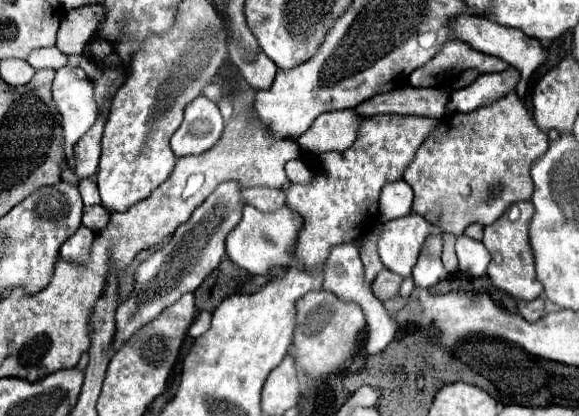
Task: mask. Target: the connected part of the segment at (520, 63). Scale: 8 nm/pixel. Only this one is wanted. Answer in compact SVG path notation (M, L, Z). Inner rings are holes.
M456 17L456 21L452 23L452 31L456 39L462 39L464 43L480 49L482 53L498 57L508 65L516 67L522 79L528 79L540 65L544 65L544 47L540 45L540 41L526 37L524 33L520 33L520 29L508 29L504 25L498 25L488 17Z

